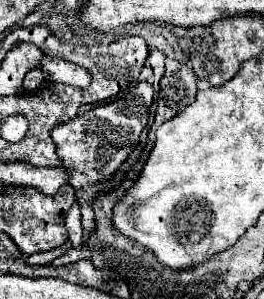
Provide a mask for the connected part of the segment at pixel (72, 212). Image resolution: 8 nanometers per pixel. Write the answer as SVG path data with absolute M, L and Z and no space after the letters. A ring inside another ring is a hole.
M75 202L73 204L72 208L70 208L70 210L68 211L68 214L66 214L65 226L68 231L68 230L72 230L72 226L78 226L78 224L80 224L80 226L82 226L81 212L80 212L78 203Z

